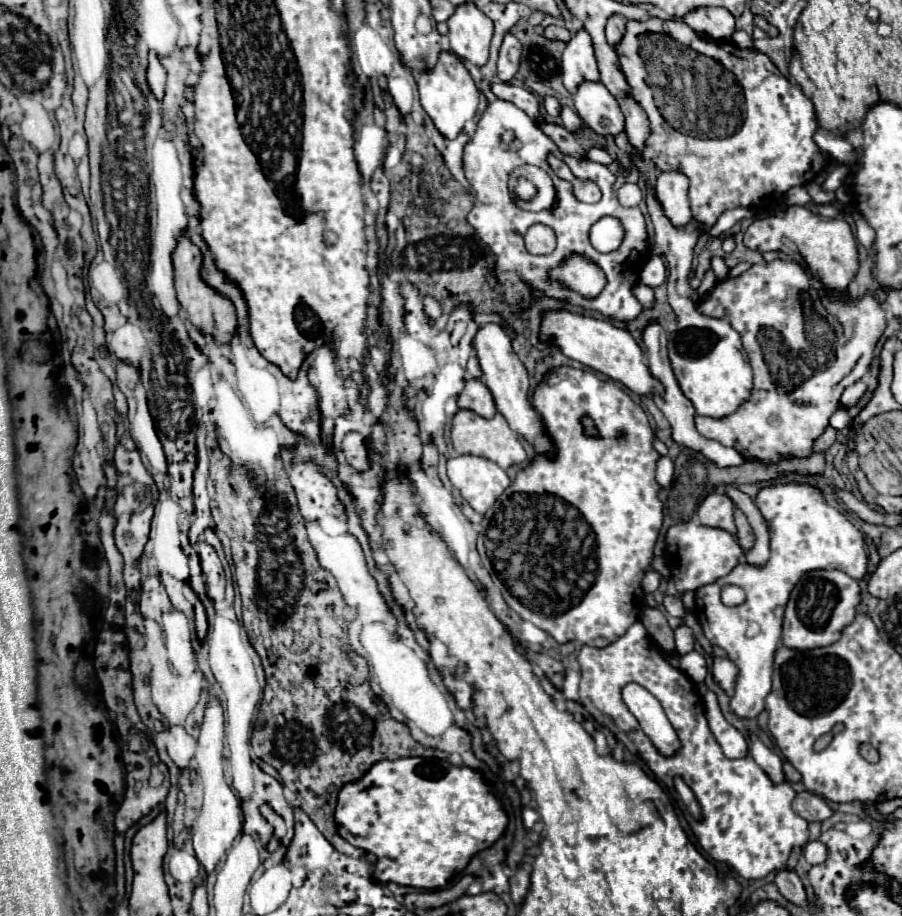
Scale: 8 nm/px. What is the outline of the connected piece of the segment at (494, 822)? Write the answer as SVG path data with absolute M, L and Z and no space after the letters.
M397 758L377 762L359 782L347 784L339 792L335 812L339 834L353 846L371 854L387 854L375 864L377 882L395 882L421 890L445 888L469 860L493 846L507 828L507 814L493 792L493 784L467 766L453 766L449 760Z

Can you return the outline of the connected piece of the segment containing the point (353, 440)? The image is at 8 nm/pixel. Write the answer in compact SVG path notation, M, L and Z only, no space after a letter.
M351 432L351 434L345 436L345 440L343 440L343 452L345 452L347 460L349 460L359 472L371 468L367 438L363 438L359 432Z

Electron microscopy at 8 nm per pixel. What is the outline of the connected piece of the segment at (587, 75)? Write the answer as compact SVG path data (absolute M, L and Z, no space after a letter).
M585 28L573 34L565 46L563 60L561 60L561 76L569 92L575 92L575 86L579 86L579 82L599 80L593 40Z

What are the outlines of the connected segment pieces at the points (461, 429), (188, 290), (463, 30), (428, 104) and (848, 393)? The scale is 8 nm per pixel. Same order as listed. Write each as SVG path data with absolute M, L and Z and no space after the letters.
M459 410L453 418L451 442L453 442L453 448L457 454L473 454L473 456L493 460L503 470L507 470L509 466L515 466L515 464L523 464L527 460L525 448L521 446L517 434L511 432L511 428L507 426L507 420L499 412L493 418L483 418L471 410Z
M181 232L177 236L177 246L173 252L173 266L175 266L175 288L177 288L177 298L181 302L181 306L189 312L189 318L195 326L199 326L201 332L211 334L221 338L223 342L231 342L231 334L235 332L237 326L237 318L235 318L235 306L233 302L219 294L215 288L211 288L209 284L205 284L205 280L201 278L201 266L203 266L203 254L201 250L185 236L185 232Z
M463 4L447 20L447 26L451 50L463 62L481 68L489 58L489 42L493 34L491 20L475 4Z
M443 52L439 56L439 62L431 74L421 74L417 78L419 86L419 96L421 96L421 106L433 120L435 128L445 136L445 138L457 138L457 134L463 130L465 122L471 120L477 112L477 102L479 102L479 90L463 66L463 62L455 54Z
M859 380L859 382L855 382L853 386L849 386L845 392L843 392L843 396L841 396L841 404L845 406L845 408L853 408L859 400L861 400L861 396L867 392L867 384L863 382L863 380Z

